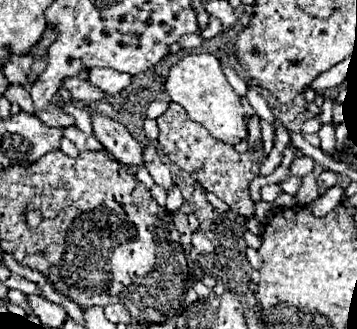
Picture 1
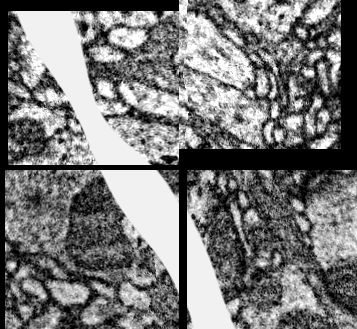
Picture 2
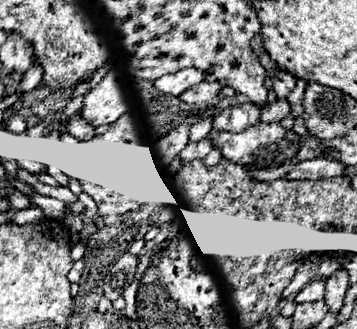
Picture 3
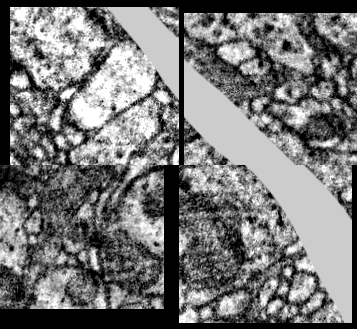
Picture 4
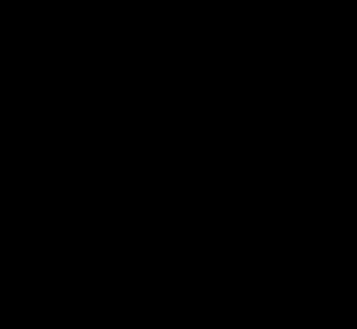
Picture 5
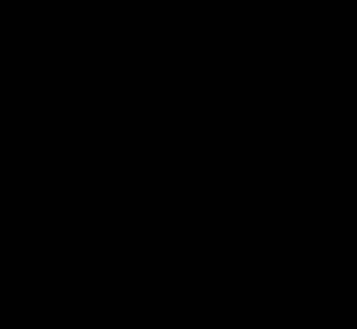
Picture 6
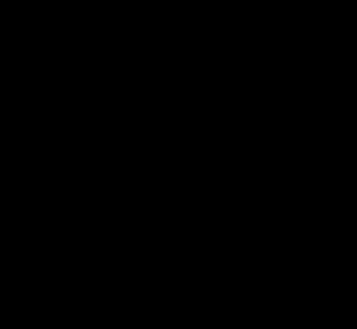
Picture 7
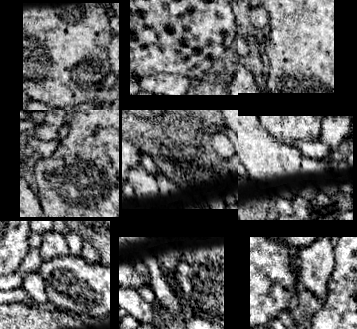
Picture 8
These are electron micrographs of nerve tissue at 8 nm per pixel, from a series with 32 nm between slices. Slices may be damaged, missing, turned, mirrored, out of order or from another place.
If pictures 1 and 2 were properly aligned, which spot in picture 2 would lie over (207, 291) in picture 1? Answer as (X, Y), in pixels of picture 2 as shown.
(264, 262)

